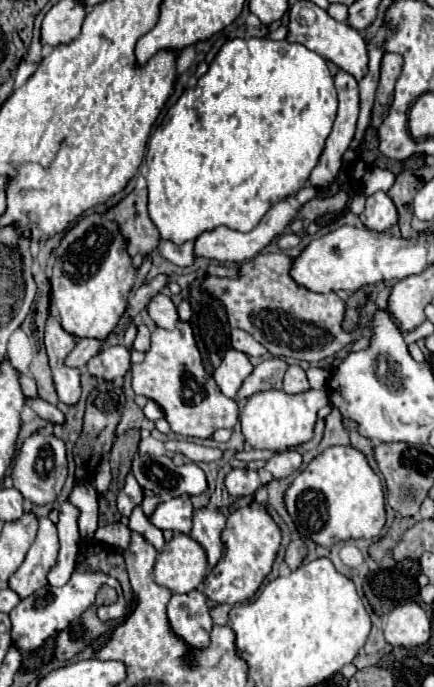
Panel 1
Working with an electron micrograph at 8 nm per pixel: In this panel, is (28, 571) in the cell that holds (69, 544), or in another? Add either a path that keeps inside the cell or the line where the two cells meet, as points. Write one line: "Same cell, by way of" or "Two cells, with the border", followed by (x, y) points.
Two cells, with the border (49, 586), (47, 574), (48, 571), (52, 570), (52, 567), (55, 567), (60, 549), (57, 525)

